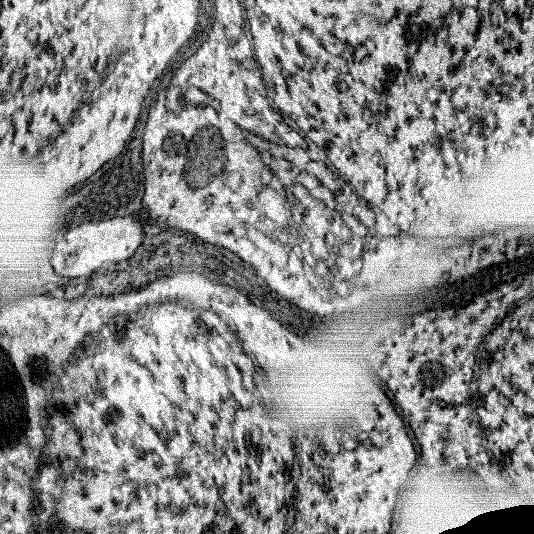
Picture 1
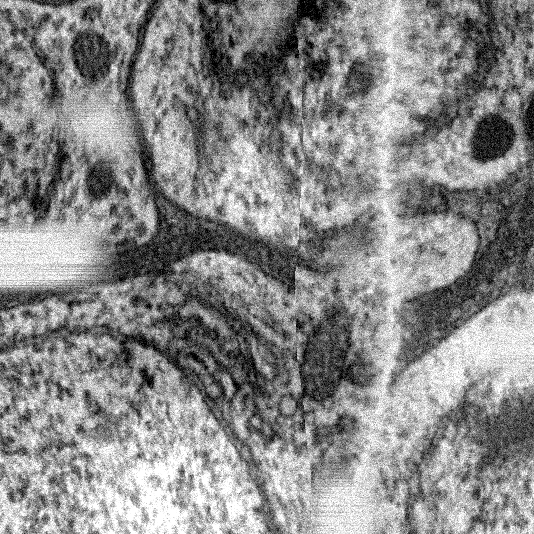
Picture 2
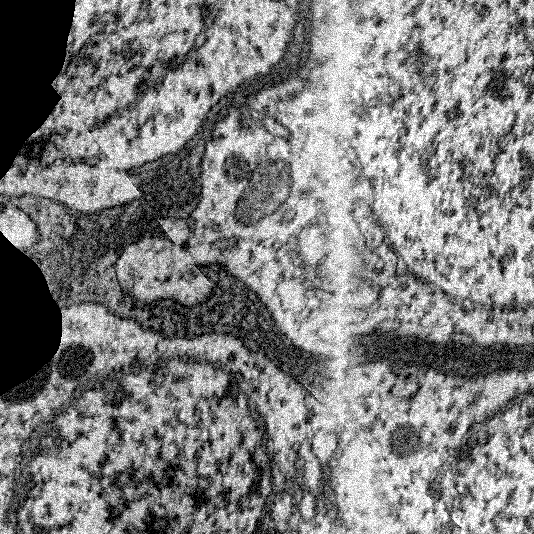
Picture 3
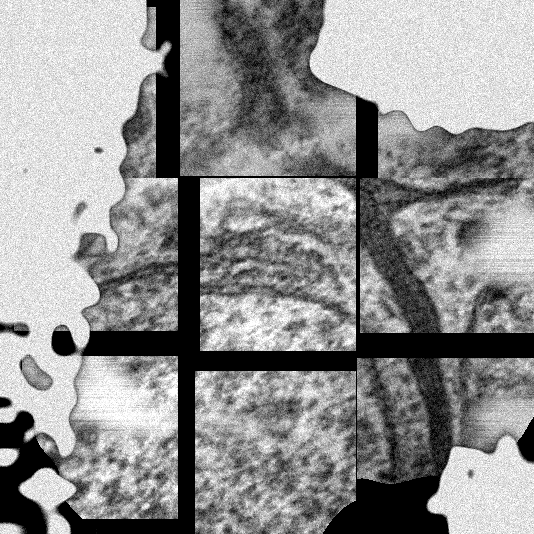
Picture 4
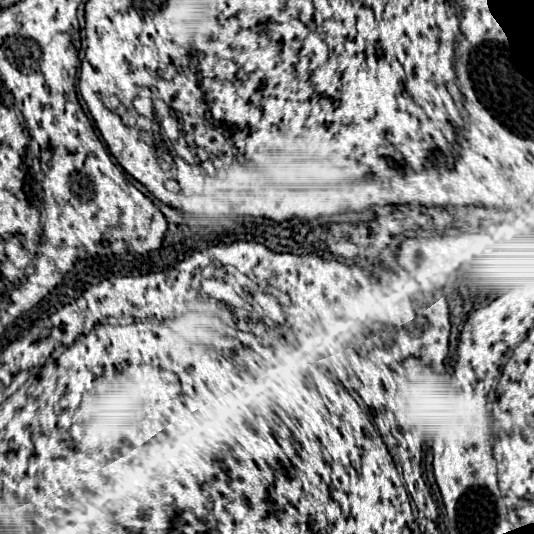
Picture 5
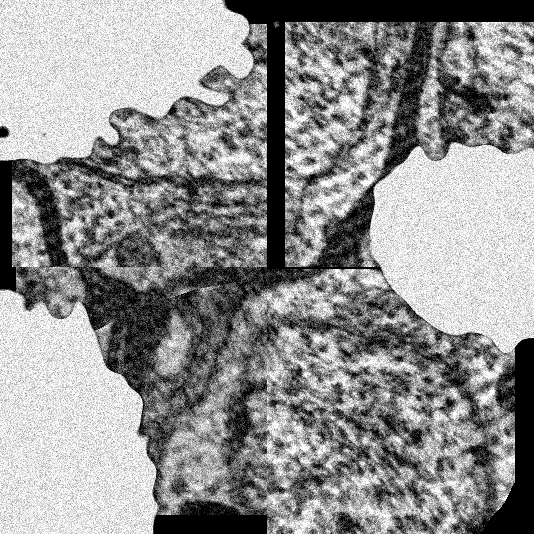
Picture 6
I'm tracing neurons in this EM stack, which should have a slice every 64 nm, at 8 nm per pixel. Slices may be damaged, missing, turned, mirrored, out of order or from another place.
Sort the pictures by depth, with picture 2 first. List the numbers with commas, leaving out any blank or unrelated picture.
2, 4, 3, 1, 5, 6

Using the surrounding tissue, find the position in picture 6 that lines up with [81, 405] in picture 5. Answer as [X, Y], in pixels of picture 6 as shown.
[317, 64]

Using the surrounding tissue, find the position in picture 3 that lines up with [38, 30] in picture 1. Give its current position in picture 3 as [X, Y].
[108, 20]

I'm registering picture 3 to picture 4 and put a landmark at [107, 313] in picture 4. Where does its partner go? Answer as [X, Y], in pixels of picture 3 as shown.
[364, 68]

